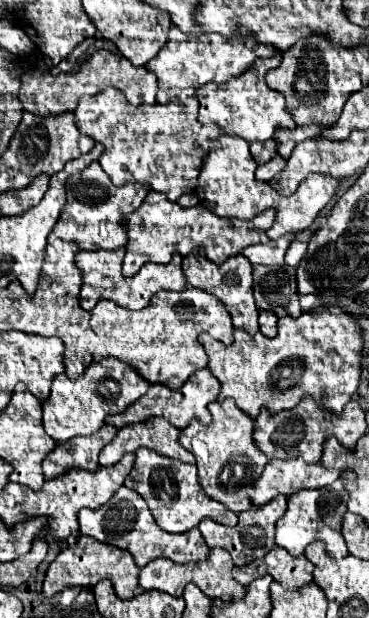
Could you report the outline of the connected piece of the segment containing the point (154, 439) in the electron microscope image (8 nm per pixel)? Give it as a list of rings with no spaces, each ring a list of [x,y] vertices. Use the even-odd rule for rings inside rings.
[[[149,418],[149,422],[137,422],[137,426],[119,428],[117,436],[101,450],[99,466],[113,466],[121,460],[123,454],[135,452],[141,446],[147,446],[163,456],[195,464],[195,458],[179,442],[179,428],[169,426],[163,418]]]

